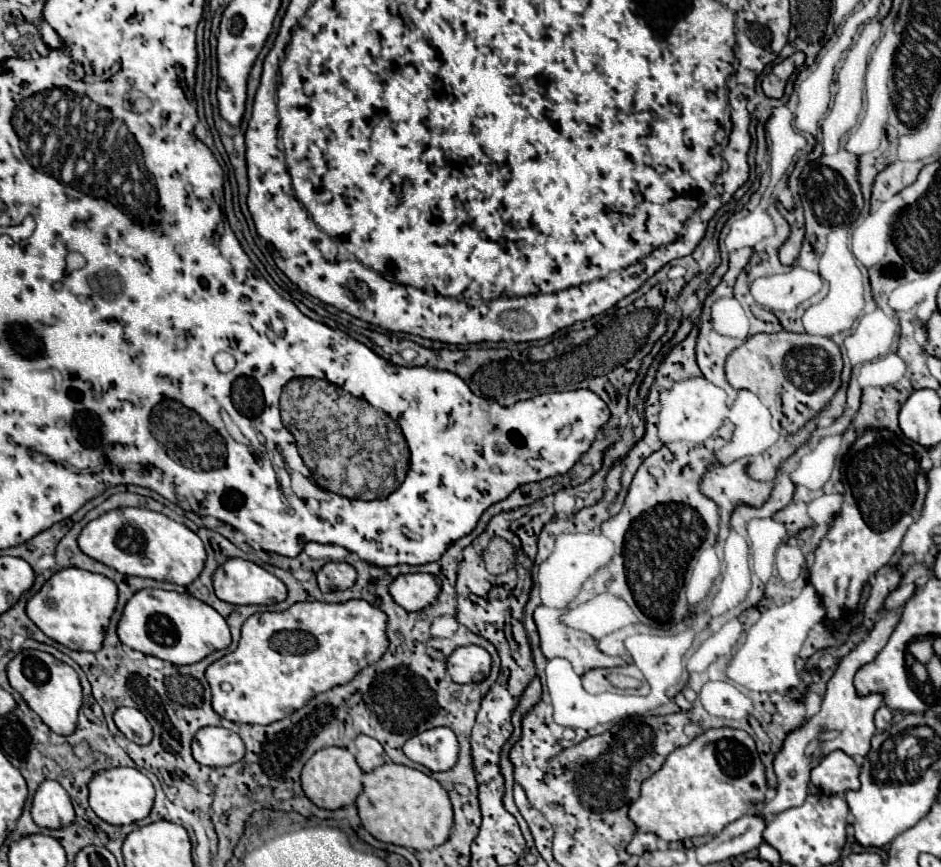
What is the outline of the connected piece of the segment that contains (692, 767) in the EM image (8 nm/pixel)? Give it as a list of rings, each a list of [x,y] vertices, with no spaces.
[[[708,729],[706,733],[698,735],[690,745],[672,751],[666,757],[662,769],[642,783],[640,797],[630,805],[628,817],[638,831],[650,831],[668,843],[698,835],[716,835],[728,823],[744,815],[756,813],[760,803],[764,801],[766,789],[768,785],[764,777],[764,765],[758,757],[754,739],[740,729]]]

